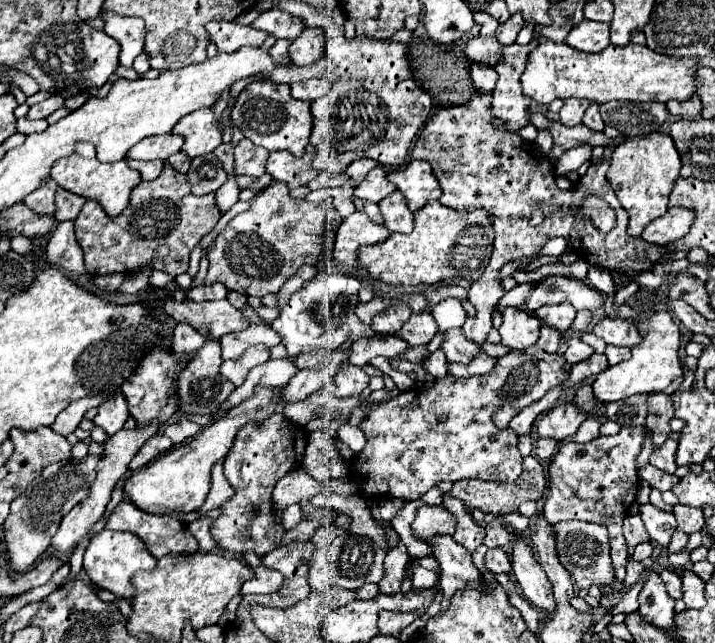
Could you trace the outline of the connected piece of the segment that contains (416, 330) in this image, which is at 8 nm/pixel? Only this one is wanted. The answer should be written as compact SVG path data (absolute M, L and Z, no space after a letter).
M413 313L409 321L395 333L395 337L407 341L409 345L427 345L438 331L433 315Z

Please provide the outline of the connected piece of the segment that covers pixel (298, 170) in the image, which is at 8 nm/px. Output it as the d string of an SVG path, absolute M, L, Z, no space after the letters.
M307 145L305 153L301 157L295 157L289 151L275 151L267 159L267 173L275 181L287 183L289 189L307 185L317 175L317 169L313 169L313 165L311 165L313 155L315 155L313 145Z

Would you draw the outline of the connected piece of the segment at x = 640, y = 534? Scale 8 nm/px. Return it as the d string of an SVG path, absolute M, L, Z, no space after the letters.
M641 513L637 515L627 515L625 517L625 527L623 527L623 535L627 539L627 547L629 547L629 553L633 553L635 545L643 543L643 541L649 541L649 533L643 525L643 519L641 519Z

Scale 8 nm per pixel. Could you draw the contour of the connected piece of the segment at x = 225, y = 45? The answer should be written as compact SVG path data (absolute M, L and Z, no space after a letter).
M219 21L219 23L207 23L205 25L211 41L217 45L219 51L233 53L241 47L261 47L267 39L267 31L257 31L253 27L237 25L235 21Z

